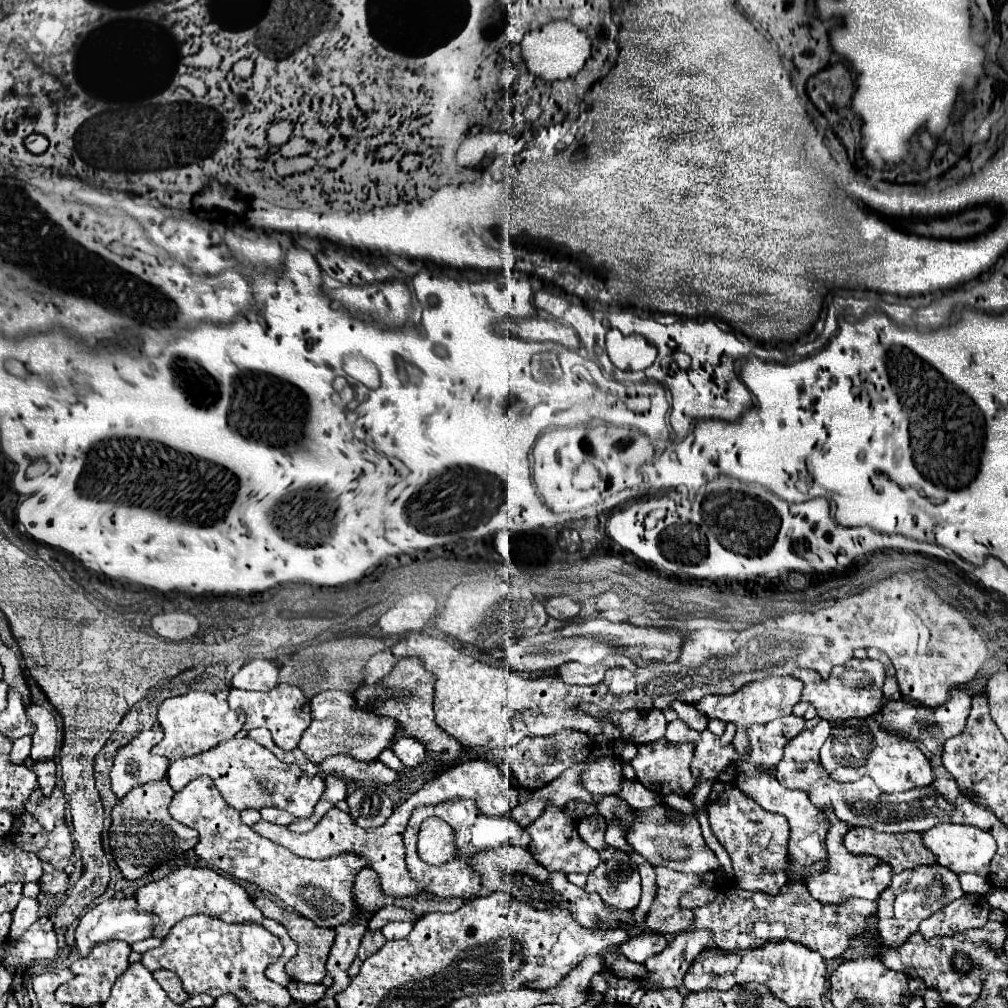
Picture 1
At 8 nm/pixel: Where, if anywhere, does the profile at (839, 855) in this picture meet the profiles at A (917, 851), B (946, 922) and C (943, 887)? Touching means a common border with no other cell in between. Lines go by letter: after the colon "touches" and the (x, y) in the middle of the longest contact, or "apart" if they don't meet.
A: touches (865, 854)
B: apart
C: touches (886, 888)

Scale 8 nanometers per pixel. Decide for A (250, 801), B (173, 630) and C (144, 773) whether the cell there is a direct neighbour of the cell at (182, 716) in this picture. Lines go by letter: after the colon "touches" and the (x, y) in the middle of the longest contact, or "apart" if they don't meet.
A: touches (202, 751)
B: apart
C: touches (156, 744)

